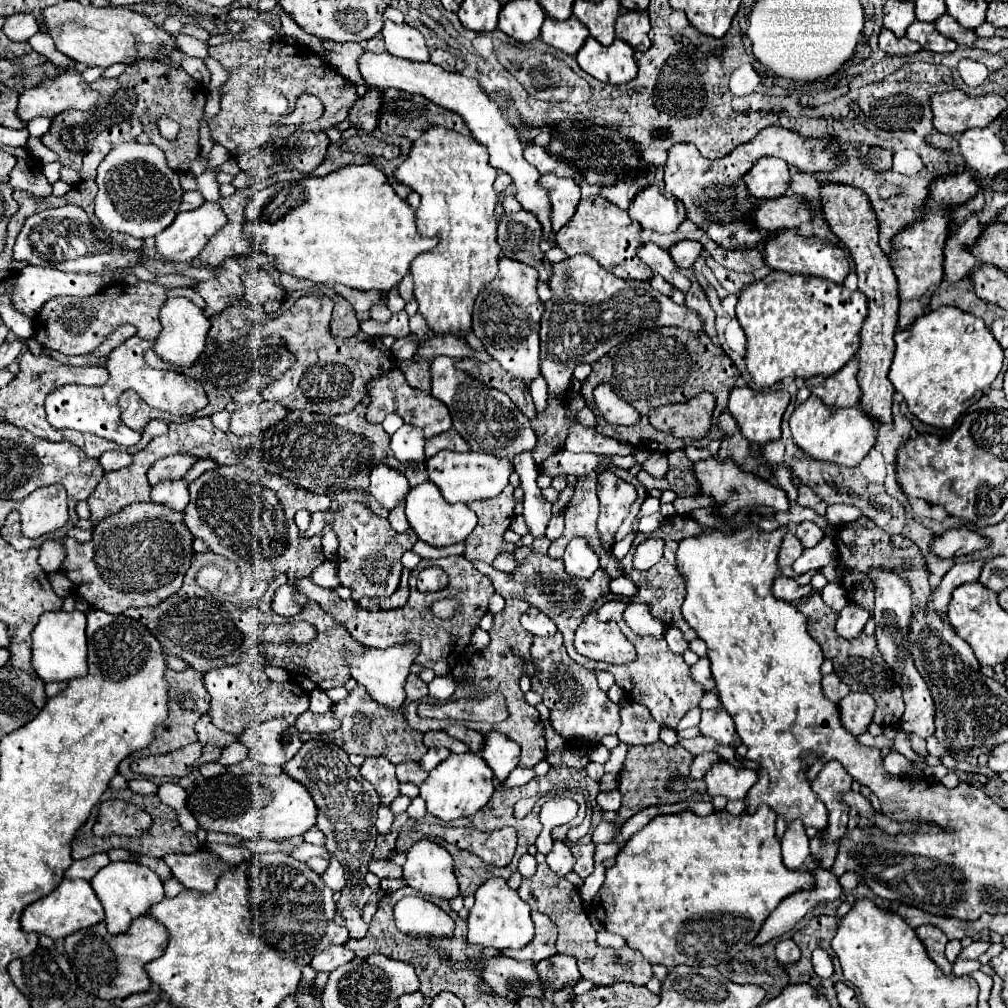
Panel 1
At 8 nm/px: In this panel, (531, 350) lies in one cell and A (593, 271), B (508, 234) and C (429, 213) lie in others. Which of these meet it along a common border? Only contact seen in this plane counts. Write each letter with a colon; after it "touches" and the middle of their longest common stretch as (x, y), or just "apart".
A: touches (539, 339)
B: touches (524, 263)
C: touches (480, 290)

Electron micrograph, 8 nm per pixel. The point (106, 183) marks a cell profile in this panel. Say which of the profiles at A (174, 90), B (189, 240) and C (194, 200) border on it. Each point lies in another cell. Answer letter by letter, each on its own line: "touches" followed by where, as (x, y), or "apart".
A: touches (163, 152)
B: touches (167, 226)
C: touches (180, 200)

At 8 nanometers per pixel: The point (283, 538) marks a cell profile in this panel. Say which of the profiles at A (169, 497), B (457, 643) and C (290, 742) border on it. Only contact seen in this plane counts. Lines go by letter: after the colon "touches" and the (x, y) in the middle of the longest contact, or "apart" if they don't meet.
A: touches (189, 497)
B: touches (300, 577)
C: apart

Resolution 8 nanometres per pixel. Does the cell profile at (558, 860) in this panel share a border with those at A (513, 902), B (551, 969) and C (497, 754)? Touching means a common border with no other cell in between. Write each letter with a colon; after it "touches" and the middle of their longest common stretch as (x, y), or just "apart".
A: apart
B: apart
C: apart

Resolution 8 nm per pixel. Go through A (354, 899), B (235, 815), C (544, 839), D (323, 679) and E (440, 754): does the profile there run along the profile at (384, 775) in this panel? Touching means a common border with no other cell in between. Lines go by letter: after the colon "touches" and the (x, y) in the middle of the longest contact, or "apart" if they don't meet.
A: touches (371, 784)
B: apart
C: apart
D: apart
E: apart

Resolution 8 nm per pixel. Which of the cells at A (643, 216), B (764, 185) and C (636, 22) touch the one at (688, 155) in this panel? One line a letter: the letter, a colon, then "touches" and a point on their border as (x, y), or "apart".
A: touches (682, 203)
B: touches (752, 166)
C: apart

